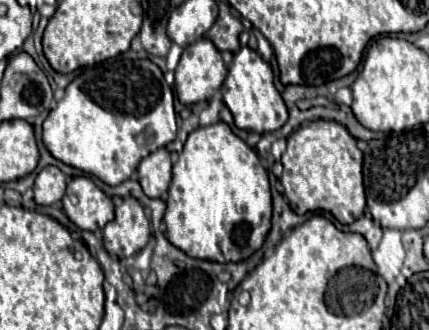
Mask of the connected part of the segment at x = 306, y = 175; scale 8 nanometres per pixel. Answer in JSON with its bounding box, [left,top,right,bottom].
[280,121,366,225]

